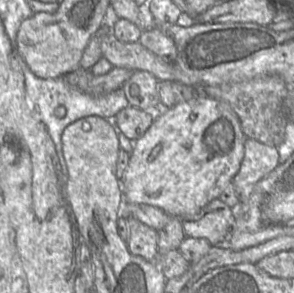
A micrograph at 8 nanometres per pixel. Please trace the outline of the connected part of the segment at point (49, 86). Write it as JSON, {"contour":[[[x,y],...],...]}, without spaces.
{"contour":[[[19,57],[18,65],[24,74],[25,96],[28,107],[32,115],[45,125],[55,145],[61,171],[66,176],[67,167],[62,150],[62,133],[64,129],[69,124],[87,116],[99,116],[111,120],[118,112],[130,106],[129,102],[122,87],[107,94],[91,95],[71,86],[63,76],[48,79],[37,77]]]}

